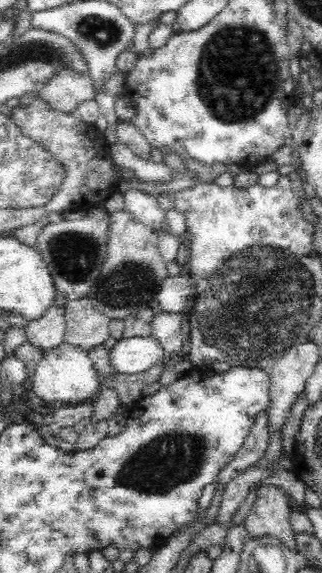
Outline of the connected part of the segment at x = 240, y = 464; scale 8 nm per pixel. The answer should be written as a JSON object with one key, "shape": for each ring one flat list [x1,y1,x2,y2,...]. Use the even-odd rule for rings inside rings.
{"shape":[[267,407,257,415,243,447,237,451,233,461,218,474,215,482,219,484,231,482,235,477,238,477,240,472,245,472,249,465,257,463,264,457,265,450,269,445,267,414,265,413,267,413]]}

